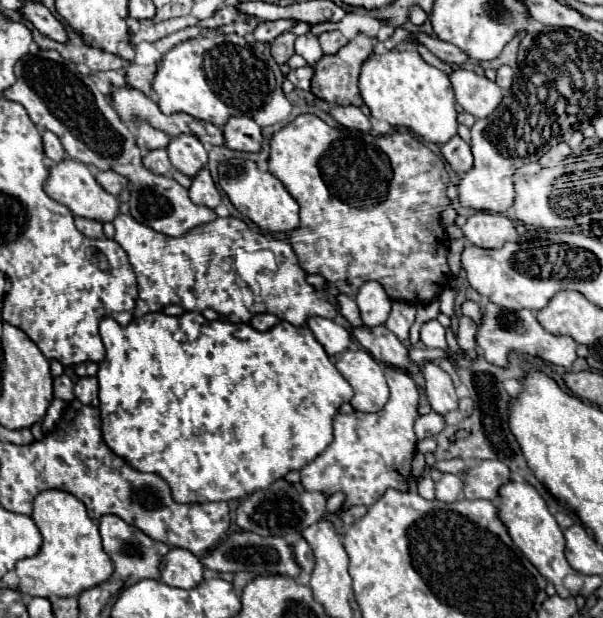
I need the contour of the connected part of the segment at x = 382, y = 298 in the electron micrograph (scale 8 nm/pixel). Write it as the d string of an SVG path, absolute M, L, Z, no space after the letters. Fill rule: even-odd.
M366 281L356 295L356 303L360 309L360 317L368 327L384 325L392 307L390 297L378 281Z

